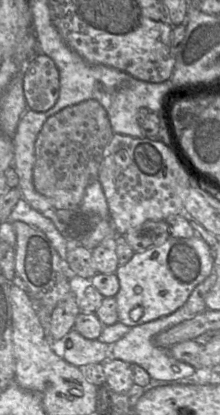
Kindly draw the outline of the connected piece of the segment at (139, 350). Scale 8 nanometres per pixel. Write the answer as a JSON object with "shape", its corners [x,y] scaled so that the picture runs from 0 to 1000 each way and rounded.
{"shape":[[[832,737],[795,752],[718,769],[600,788],[586,800],[509,834],[509,860],[582,877],[623,877],[668,894],[686,913],[800,916],[868,906],[891,892],[868,880],[800,867],[768,848],[768,839],[727,839],[691,827],[691,814],[732,798],[768,793],[850,769],[873,766],[836,749]]]}

